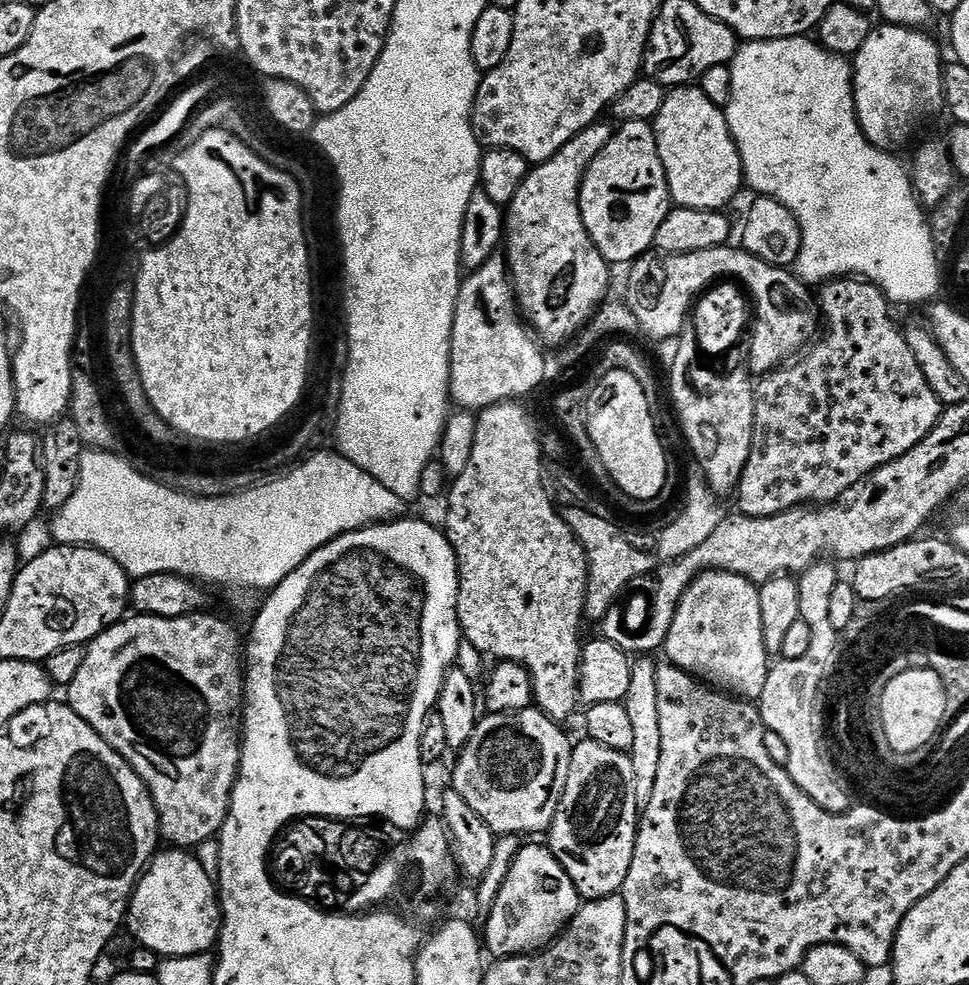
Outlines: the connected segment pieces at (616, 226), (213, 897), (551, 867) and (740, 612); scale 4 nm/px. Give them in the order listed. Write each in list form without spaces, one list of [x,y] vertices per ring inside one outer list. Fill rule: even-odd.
[[[646,122],[620,124],[613,131],[610,142],[606,142],[606,146],[598,154],[598,158],[594,158],[592,165],[586,169],[584,181],[580,184],[582,222],[594,246],[598,246],[602,258],[606,258],[609,265],[631,265],[655,245],[658,226],[666,222],[673,207],[672,195],[666,182],[666,170],[662,166],[662,158],[658,158],[655,127]]]
[[[161,851],[153,856],[143,876],[136,881],[128,905],[126,928],[132,931],[139,947],[149,948],[160,958],[212,952],[220,939],[222,923],[217,881],[213,873],[211,876],[192,857],[191,851],[168,851],[172,852]]]
[[[536,844],[521,847],[520,853],[514,858],[510,866],[510,874],[506,874],[506,882],[502,882],[502,890],[498,890],[498,898],[492,908],[487,909],[488,921],[484,924],[482,944],[487,955],[492,958],[507,958],[509,956],[526,956],[535,954],[548,947],[566,925],[572,921],[574,914],[578,914],[582,897],[570,882],[570,874],[562,870],[558,858],[546,846],[540,848]]]
[[[709,570],[701,572],[684,592],[680,605],[668,627],[662,645],[667,663],[683,672],[689,672],[697,680],[727,694],[749,702],[759,701],[762,690],[766,690],[766,678],[770,657],[762,642],[762,606],[757,585],[738,574]]]

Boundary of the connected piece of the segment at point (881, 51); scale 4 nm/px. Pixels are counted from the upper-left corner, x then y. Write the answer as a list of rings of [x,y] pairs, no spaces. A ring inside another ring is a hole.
[[[881,23],[873,27],[870,38],[858,50],[854,57],[852,69],[852,89],[856,99],[856,117],[864,137],[875,148],[897,150],[931,116],[936,116],[945,111],[944,72],[945,61],[940,61],[940,48],[931,40],[927,31],[917,28],[903,28],[901,25]]]

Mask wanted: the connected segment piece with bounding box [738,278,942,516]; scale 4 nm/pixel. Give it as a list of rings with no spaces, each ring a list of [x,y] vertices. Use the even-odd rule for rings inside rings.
[[[859,278],[829,280],[819,289],[818,307],[822,317],[822,335],[819,339],[795,362],[781,366],[766,376],[759,377],[758,383],[755,385],[756,405],[754,406],[752,449],[738,489],[738,497],[740,496],[738,512],[741,516],[773,516],[791,508],[831,504],[832,501],[839,500],[840,496],[846,494],[846,490],[850,490],[857,482],[865,480],[874,470],[878,470],[882,466],[902,458],[902,454],[914,450],[914,446],[918,446],[918,442],[922,442],[922,438],[926,438],[930,434],[930,430],[934,430],[934,426],[941,418],[941,402],[934,394],[934,390],[930,390],[930,385],[926,383],[926,377],[922,375],[922,370],[918,367],[918,361],[915,360],[914,353],[910,351],[910,346],[906,346],[906,338],[901,325],[898,326],[892,321],[891,310],[893,311],[893,309],[881,288],[876,288],[868,281]]]

